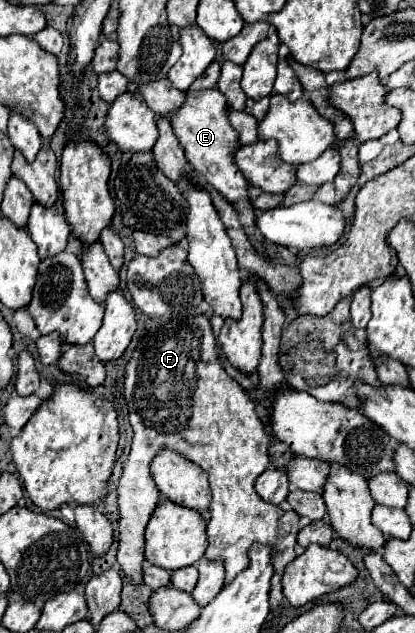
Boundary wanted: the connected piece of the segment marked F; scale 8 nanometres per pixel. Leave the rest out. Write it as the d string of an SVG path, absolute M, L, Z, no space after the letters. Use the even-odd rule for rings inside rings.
M185 315L187 319L169 319L161 321L159 325L153 325L147 329L145 335L141 335L137 347L133 349L133 355L129 363L125 365L125 401L129 405L129 423L133 423L133 443L129 459L123 465L123 475L119 481L119 551L117 551L117 563L121 569L121 575L129 579L131 585L143 583L143 551L145 551L145 527L147 521L161 501L161 493L151 477L151 461L161 449L171 449L183 455L185 459L199 465L211 483L213 501L211 501L211 517L207 523L207 539L209 547L205 557L207 559L223 559L225 571L227 571L227 583L229 579L235 579L237 573L247 569L249 565L249 547L253 543L271 545L273 549L273 567L275 575L271 579L271 609L275 611L279 607L279 601L283 599L281 593L281 577L285 567L295 559L295 543L299 533L299 515L295 511L283 511L277 505L269 505L263 499L259 499L255 487L255 479L269 467L269 435L265 433L265 427L261 419L257 417L255 403L245 395L243 387L223 369L217 353L217 339L213 335L211 323L205 315Z

